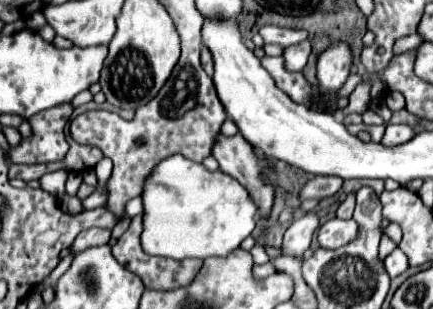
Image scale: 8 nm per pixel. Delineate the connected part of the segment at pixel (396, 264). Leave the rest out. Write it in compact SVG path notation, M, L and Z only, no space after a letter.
M395 249L393 253L389 253L389 255L385 257L385 269L387 269L387 273L389 273L391 277L401 275L407 267L409 267L409 265L407 265L407 257L405 257L405 253L403 253L401 249Z

